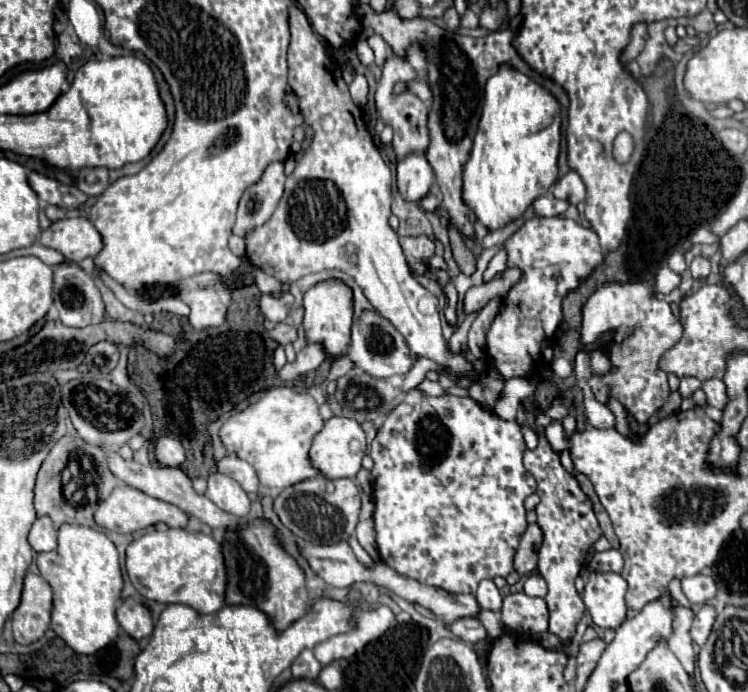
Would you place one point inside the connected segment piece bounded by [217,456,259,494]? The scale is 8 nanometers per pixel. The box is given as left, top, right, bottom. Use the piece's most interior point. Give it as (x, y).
(238, 469)

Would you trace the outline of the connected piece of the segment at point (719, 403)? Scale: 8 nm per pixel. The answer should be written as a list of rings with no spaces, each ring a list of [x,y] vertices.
[[[711,378],[711,380],[705,380],[703,382],[703,392],[707,396],[707,404],[709,406],[715,406],[719,410],[723,410],[729,402],[729,396],[727,396],[727,386],[723,380],[719,378]]]

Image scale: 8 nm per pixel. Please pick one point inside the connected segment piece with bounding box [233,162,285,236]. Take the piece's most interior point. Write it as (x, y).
(259, 201)

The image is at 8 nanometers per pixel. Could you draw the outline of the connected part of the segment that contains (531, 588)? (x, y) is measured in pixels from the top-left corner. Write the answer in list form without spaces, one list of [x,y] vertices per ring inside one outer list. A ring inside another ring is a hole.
[[[535,572],[535,574],[527,576],[527,580],[525,580],[525,594],[529,594],[529,596],[545,596],[547,594],[547,584],[545,584],[541,574]]]

